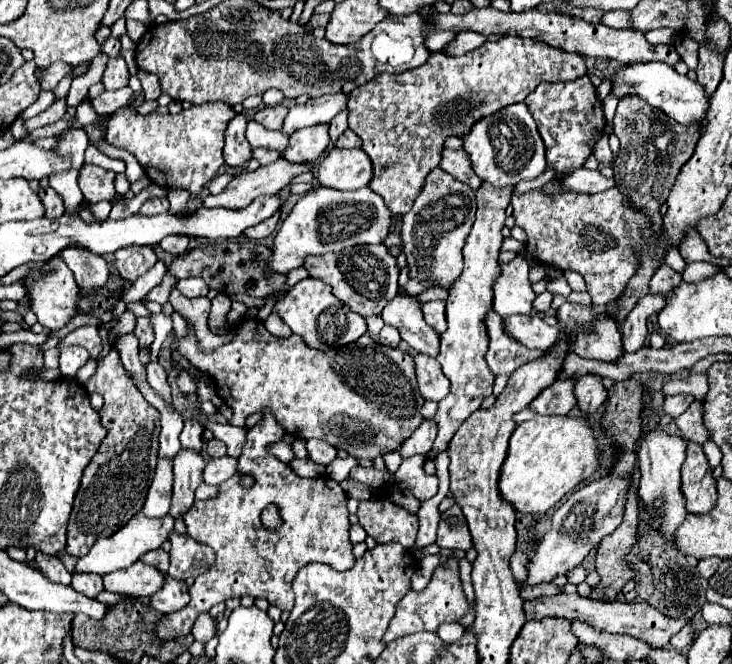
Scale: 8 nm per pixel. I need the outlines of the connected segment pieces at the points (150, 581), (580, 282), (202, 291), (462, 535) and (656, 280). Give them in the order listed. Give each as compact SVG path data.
M136 561L128 569L112 571L104 575L104 589L120 595L134 595L134 597L150 597L160 591L164 585L164 575L156 571L156 567Z
M566 271L564 277L566 277L568 285L572 287L572 291L586 291L586 283L584 283L584 279L582 279L578 273L574 273L574 271Z
M188 277L188 279L180 279L176 283L178 291L186 297L204 297L208 293L208 285L204 283L204 279L196 279L196 277Z
M452 505L442 513L436 545L442 549L460 549L460 551L468 551L472 547L472 537L466 519L462 515L462 509L458 505Z
M660 265L658 271L656 271L656 275L652 277L650 293L664 293L664 295L668 295L680 281L682 281L682 275L680 273L676 273L668 265Z

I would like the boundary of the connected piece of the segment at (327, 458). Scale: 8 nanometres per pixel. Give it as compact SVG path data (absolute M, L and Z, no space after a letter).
M308 439L306 449L308 449L310 459L318 459L318 463L322 463L322 465L330 465L338 453L336 447L332 447L330 443L318 441L318 439Z

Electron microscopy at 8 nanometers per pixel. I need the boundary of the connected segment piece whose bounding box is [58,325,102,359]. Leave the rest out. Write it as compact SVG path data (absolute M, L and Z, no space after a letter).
M84 325L74 329L72 333L68 333L62 343L58 347L68 347L68 345L80 345L84 349L90 351L90 359L98 359L100 351L102 351L102 339L98 333L96 325Z

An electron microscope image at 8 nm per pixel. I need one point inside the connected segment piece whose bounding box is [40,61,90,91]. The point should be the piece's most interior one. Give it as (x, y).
(53, 74)

